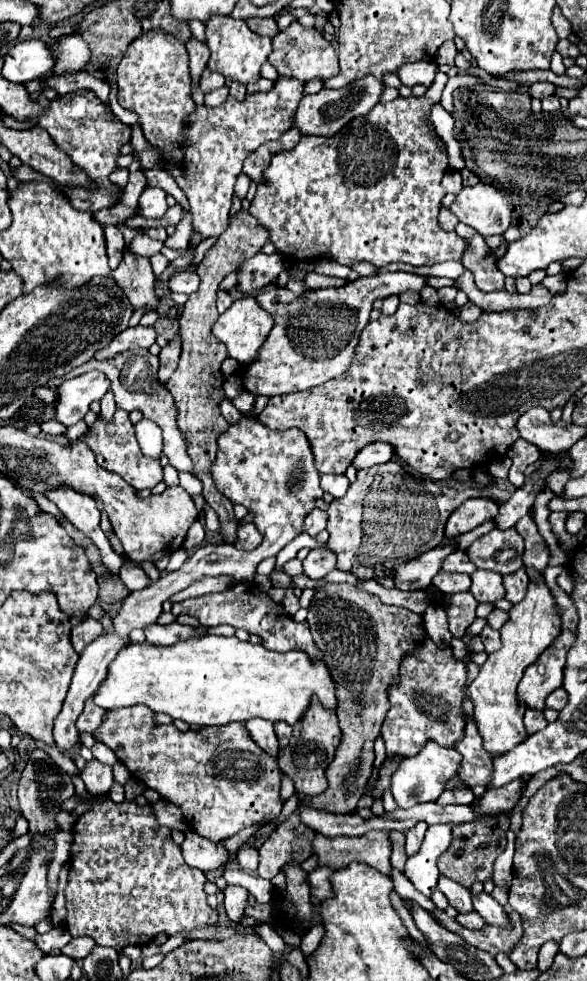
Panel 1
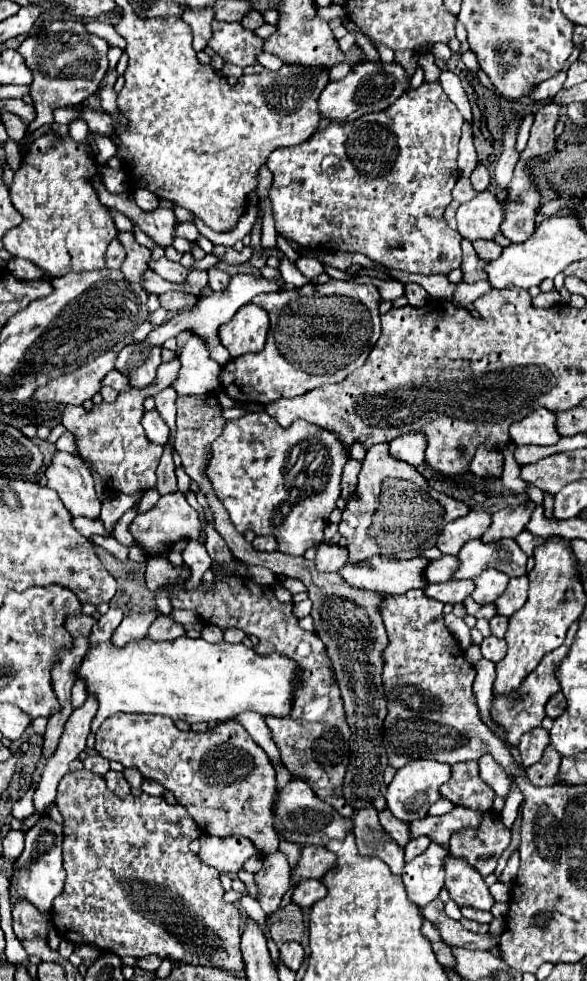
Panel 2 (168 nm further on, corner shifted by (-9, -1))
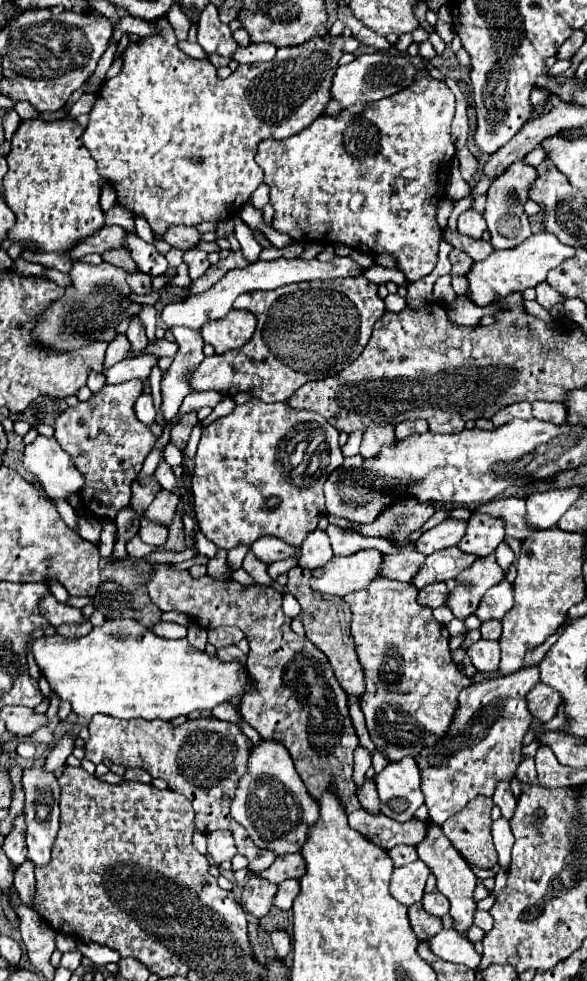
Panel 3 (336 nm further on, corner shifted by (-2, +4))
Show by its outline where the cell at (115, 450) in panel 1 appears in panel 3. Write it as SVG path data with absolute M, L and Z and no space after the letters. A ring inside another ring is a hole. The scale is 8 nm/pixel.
M131 379L119 385L105 385L87 401L67 407L55 421L55 439L71 453L75 465L85 475L81 493L83 505L99 519L115 519L117 511L131 501L131 483L143 467L145 457L155 447L155 435L135 417L133 405L143 393L145 381Z

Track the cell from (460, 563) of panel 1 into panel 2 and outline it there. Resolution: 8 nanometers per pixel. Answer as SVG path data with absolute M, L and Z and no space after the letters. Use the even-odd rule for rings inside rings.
M440 556L438 560L430 560L430 566L426 566L426 582L446 582L452 578L454 570L458 570L456 556Z

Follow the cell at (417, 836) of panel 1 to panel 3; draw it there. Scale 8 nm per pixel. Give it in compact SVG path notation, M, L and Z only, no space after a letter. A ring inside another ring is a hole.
M395 845L391 851L389 851L389 857L393 859L395 867L399 865L407 865L411 861L417 859L417 849L413 845Z

